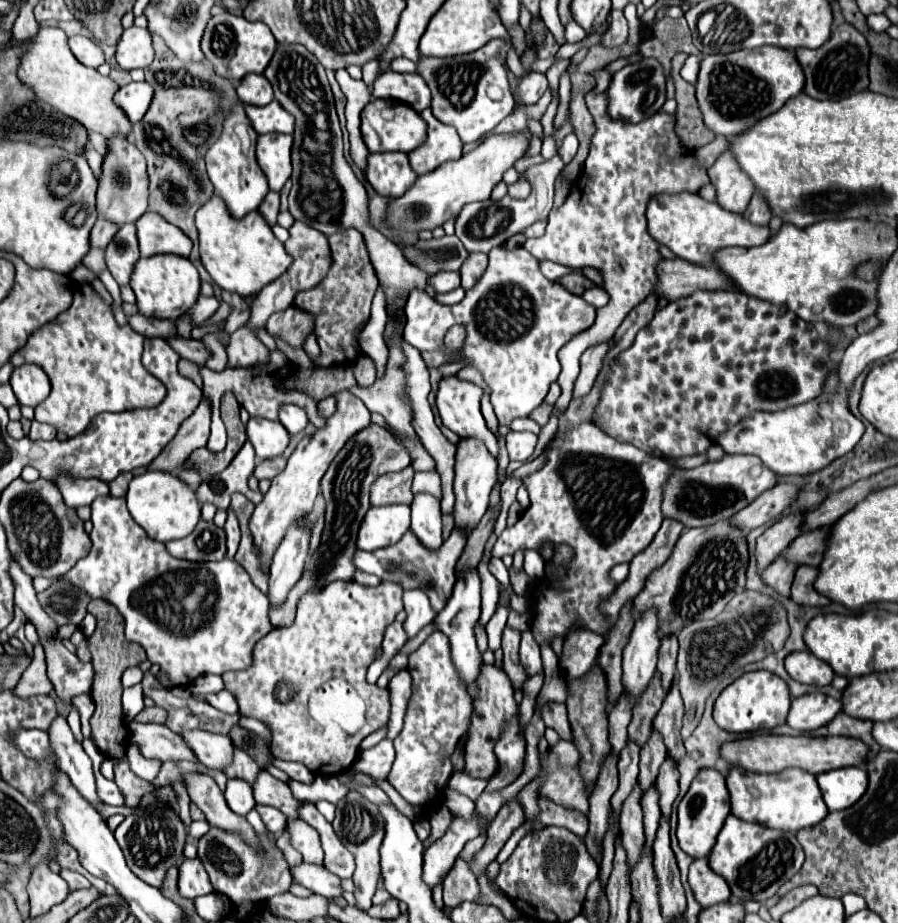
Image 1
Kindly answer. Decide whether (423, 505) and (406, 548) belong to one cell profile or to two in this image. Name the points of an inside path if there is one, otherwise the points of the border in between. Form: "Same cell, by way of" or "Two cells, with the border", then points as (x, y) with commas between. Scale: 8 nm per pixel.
Two cells, with the border (410, 529), (414, 536), (417, 536), (420, 544), (430, 550), (440, 549), (443, 542)

